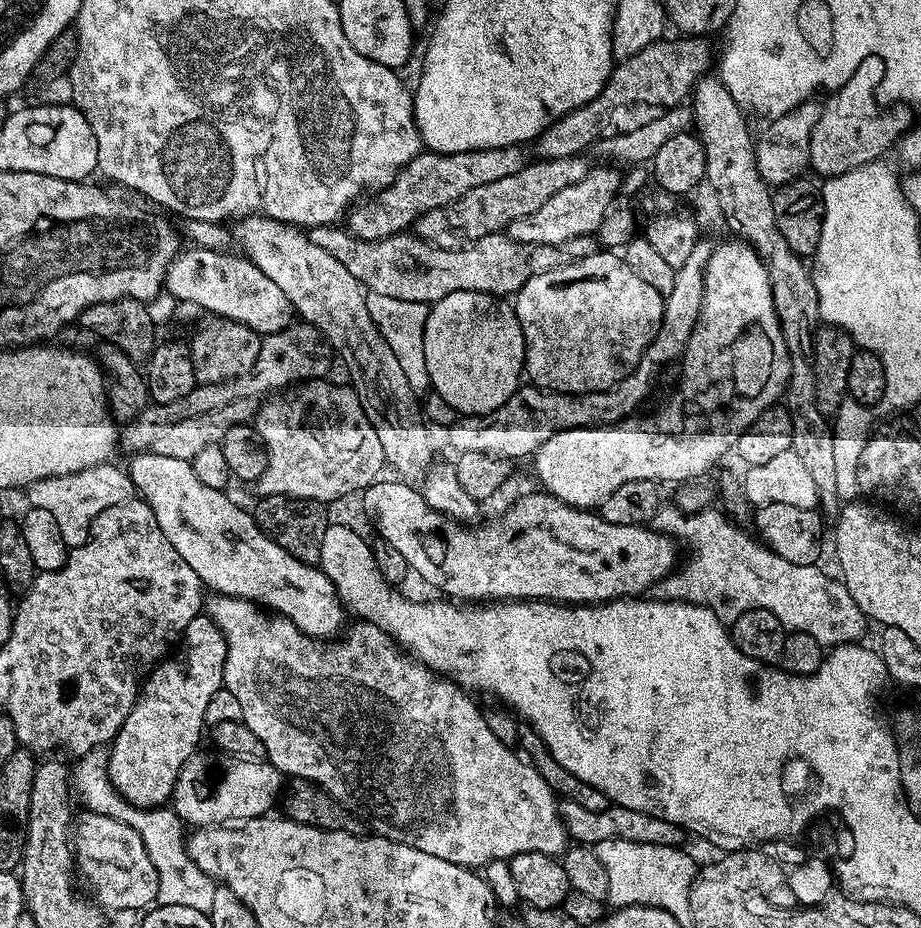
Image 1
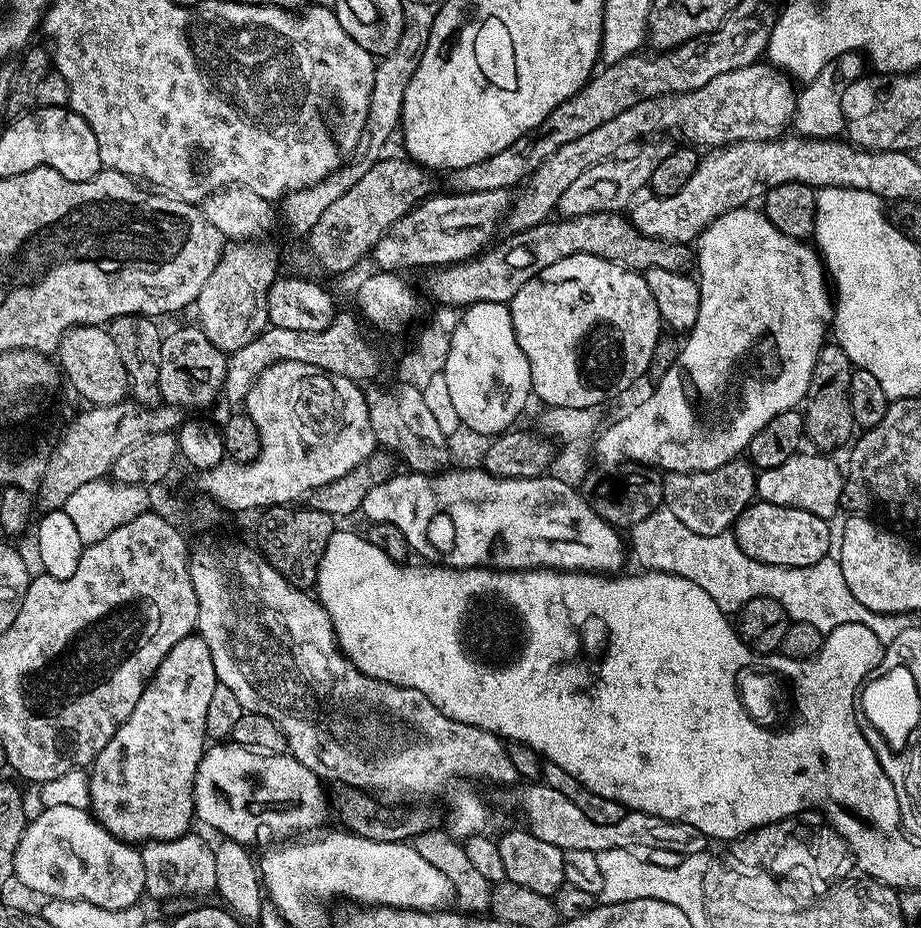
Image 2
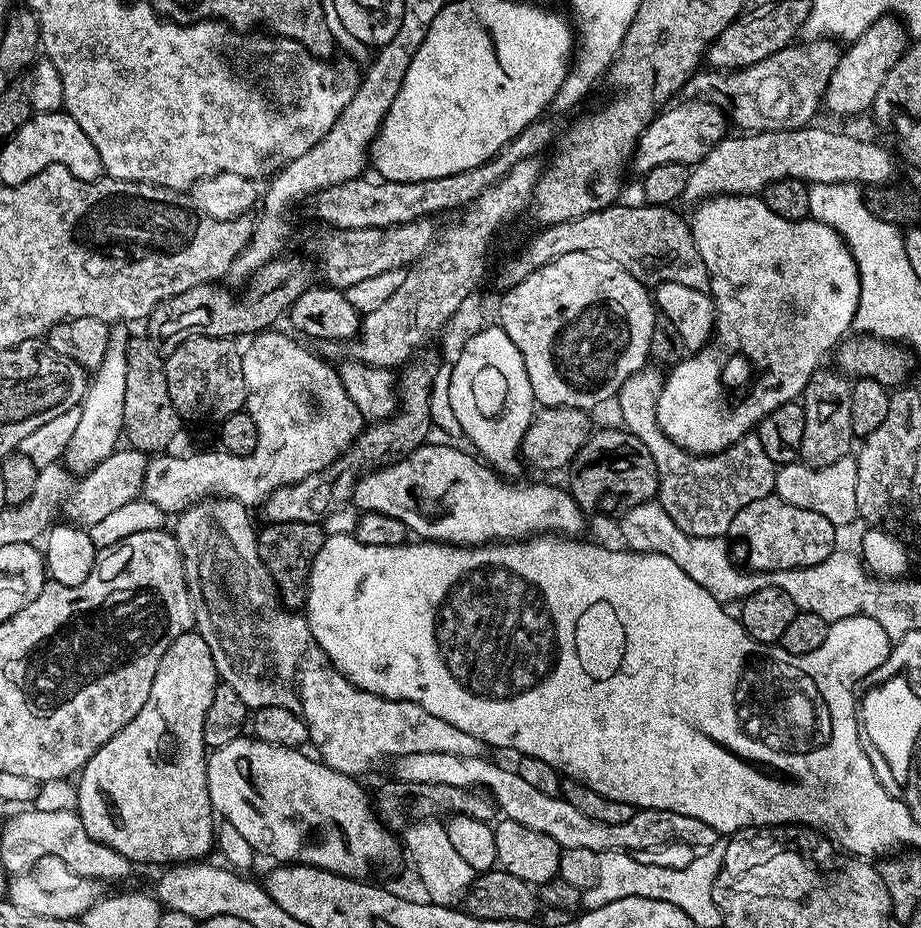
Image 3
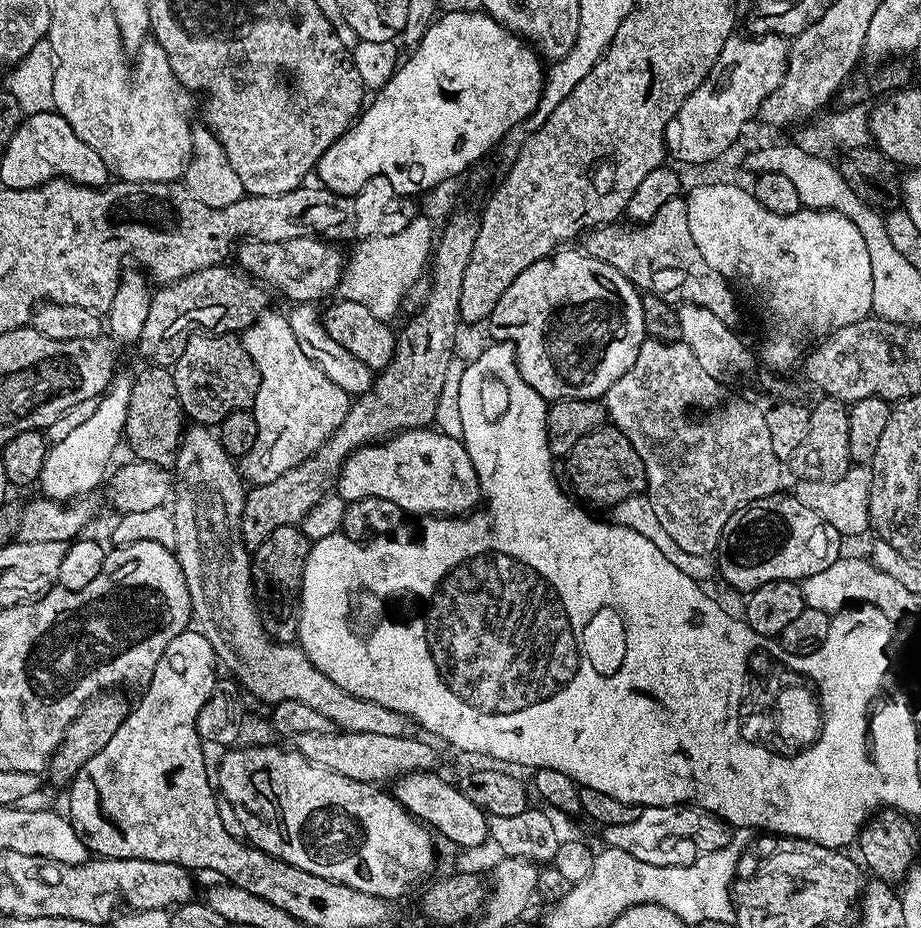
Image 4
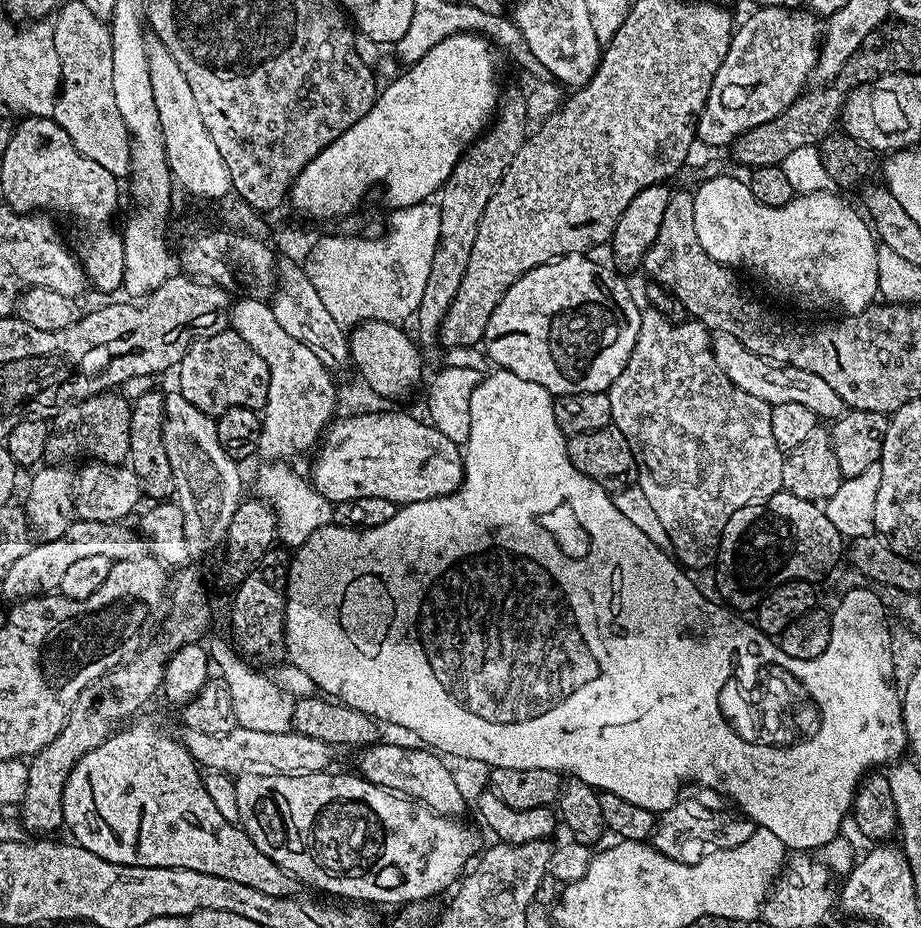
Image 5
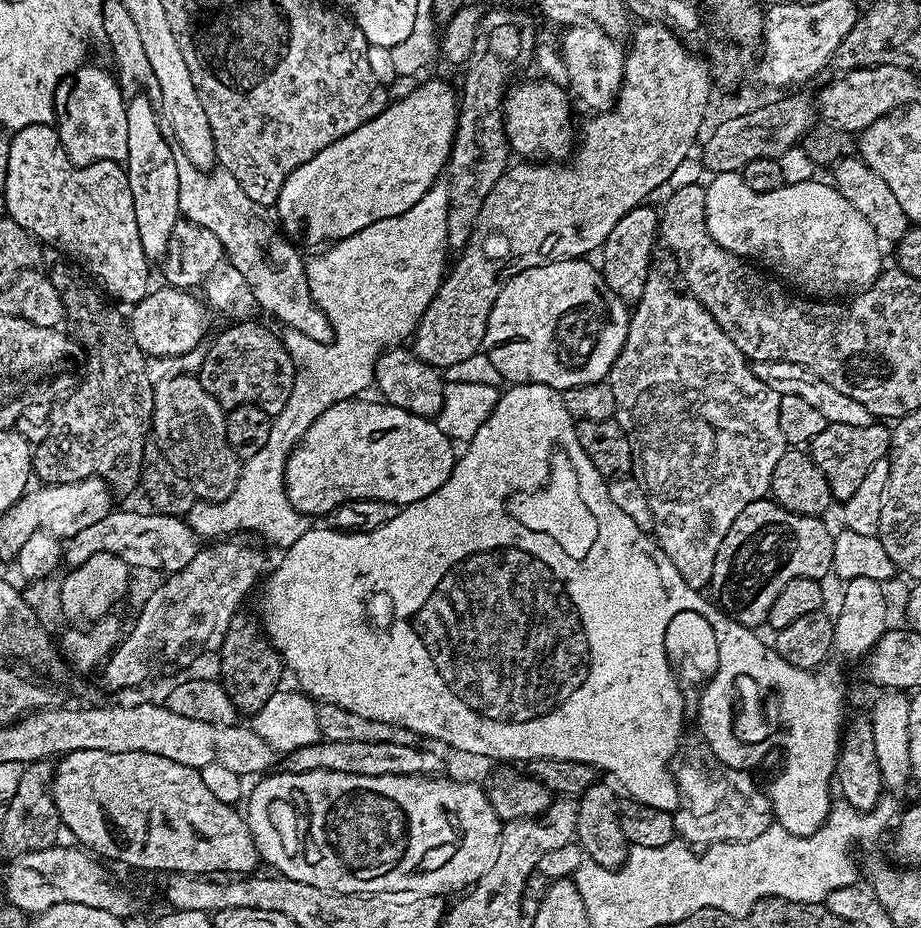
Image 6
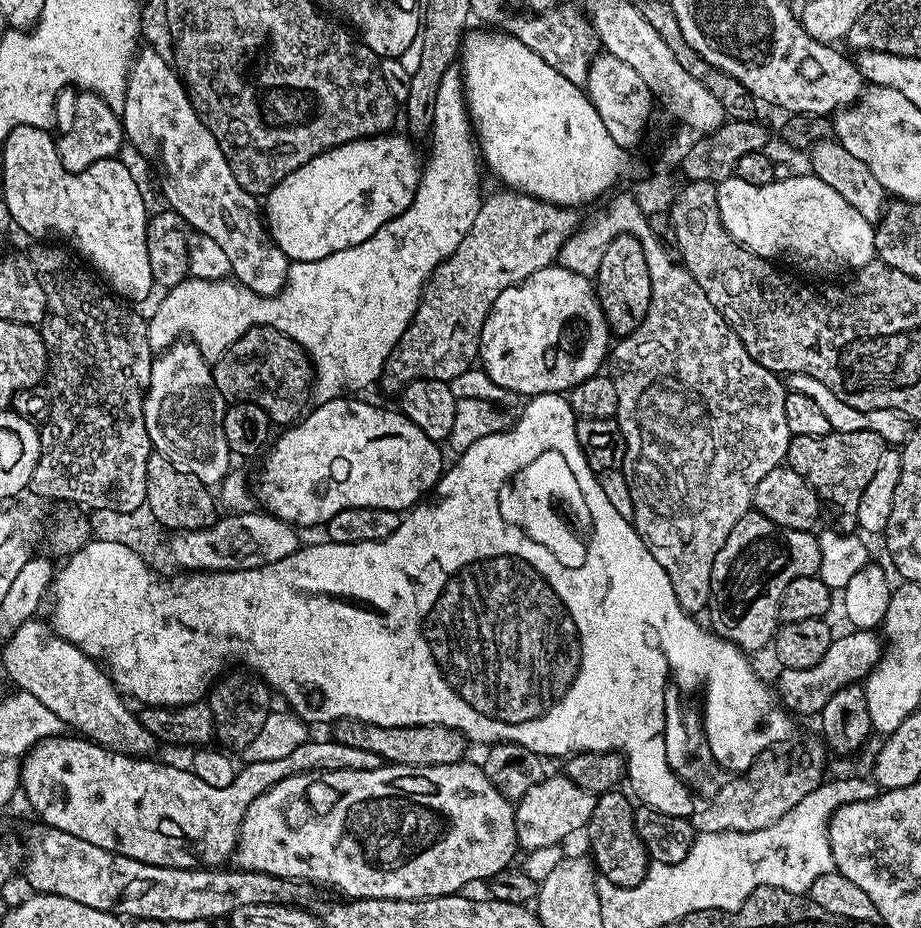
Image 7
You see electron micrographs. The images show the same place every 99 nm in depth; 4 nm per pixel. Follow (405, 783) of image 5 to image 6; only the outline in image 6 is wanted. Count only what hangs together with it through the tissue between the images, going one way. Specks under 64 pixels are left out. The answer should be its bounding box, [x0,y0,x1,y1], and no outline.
[282,739,444,776]

